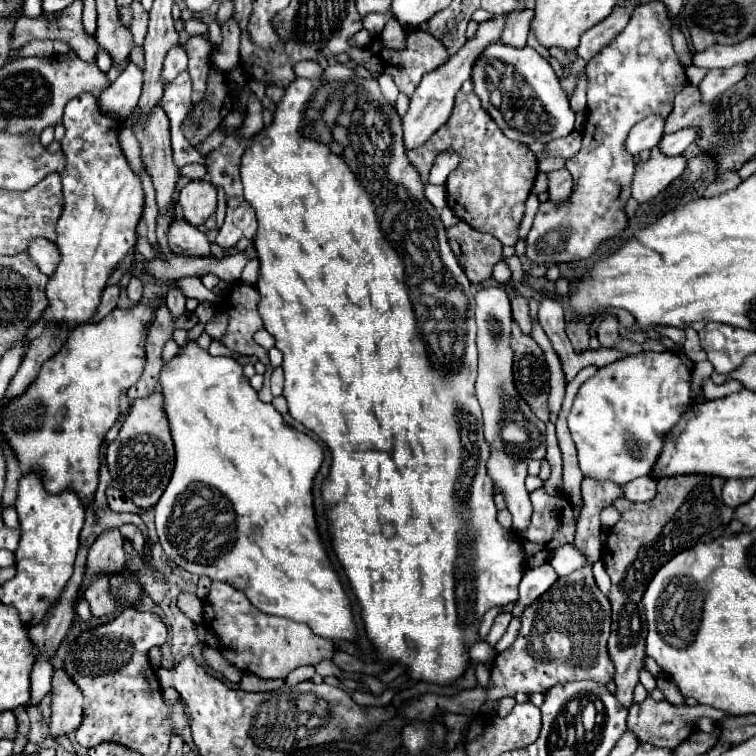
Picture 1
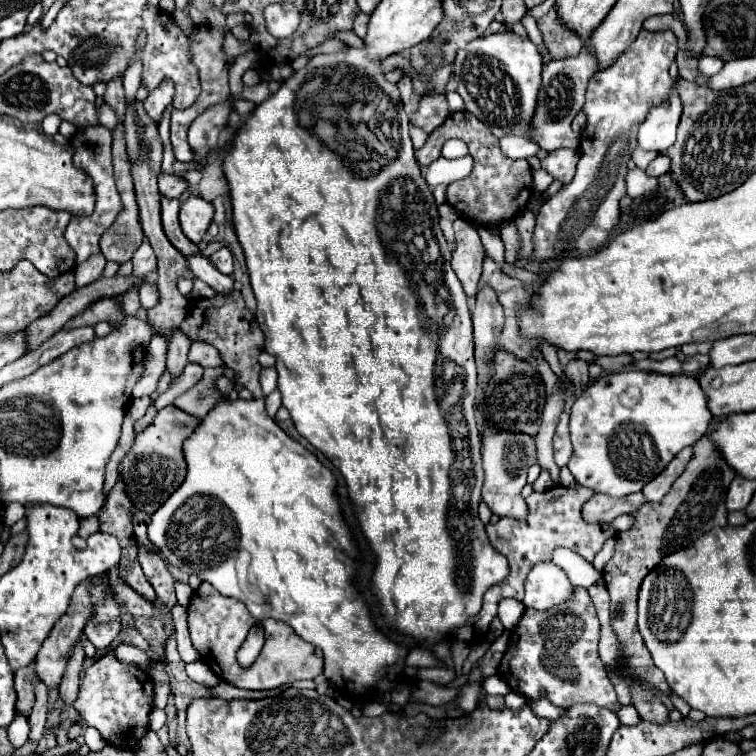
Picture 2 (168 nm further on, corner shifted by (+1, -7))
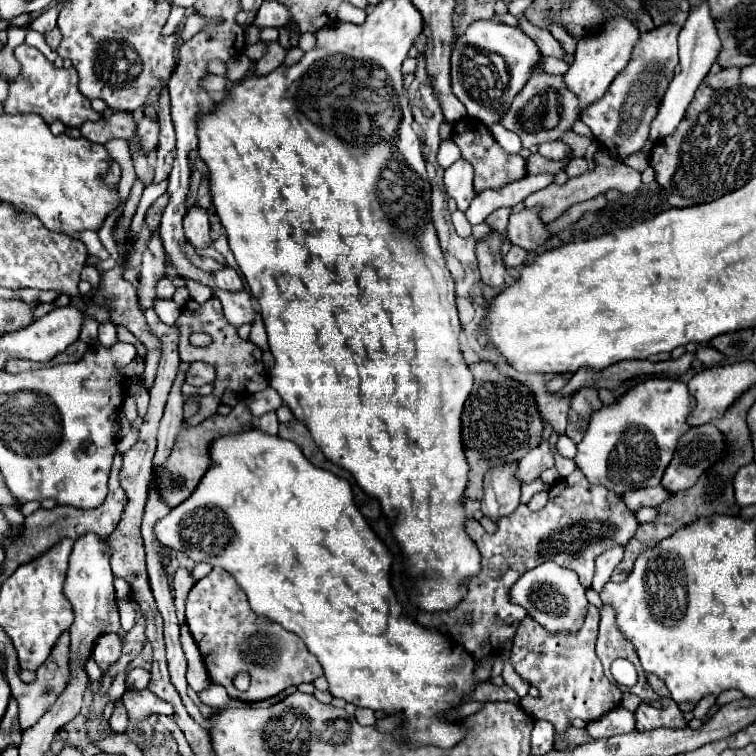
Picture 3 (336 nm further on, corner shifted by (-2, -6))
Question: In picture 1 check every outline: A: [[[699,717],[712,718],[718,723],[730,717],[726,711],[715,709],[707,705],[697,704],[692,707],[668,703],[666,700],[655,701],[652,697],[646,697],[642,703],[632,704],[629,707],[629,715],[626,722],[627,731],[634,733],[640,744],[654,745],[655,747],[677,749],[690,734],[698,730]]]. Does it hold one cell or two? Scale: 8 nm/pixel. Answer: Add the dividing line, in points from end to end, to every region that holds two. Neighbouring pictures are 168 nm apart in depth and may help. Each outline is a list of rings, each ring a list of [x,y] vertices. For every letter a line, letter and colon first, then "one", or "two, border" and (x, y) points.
A: one

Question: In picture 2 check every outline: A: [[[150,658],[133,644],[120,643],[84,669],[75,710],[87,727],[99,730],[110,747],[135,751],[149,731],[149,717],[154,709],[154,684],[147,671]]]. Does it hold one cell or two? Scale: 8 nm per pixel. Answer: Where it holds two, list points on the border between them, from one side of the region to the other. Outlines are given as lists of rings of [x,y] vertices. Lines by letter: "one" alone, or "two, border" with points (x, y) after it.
A: two, border (114, 650), (114, 653), (121, 660), (134, 663), (146, 670)

